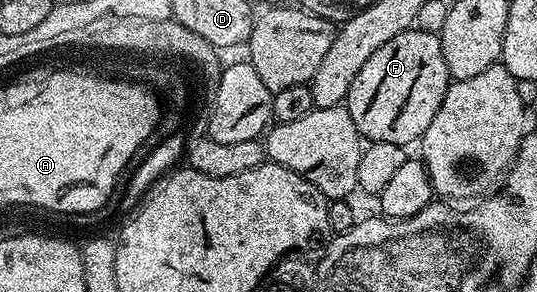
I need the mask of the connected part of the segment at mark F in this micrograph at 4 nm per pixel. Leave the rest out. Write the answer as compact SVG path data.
M412 27L403 34L395 34L391 42L383 42L371 58L367 58L363 70L355 74L351 82L347 107L355 126L359 129L366 141L395 142L402 146L420 141L428 126L435 118L440 103L451 83L451 77L447 70L447 62L443 62L443 50L441 49L441 37L436 32L420 32L417 27Z

